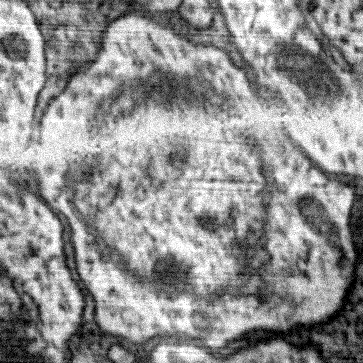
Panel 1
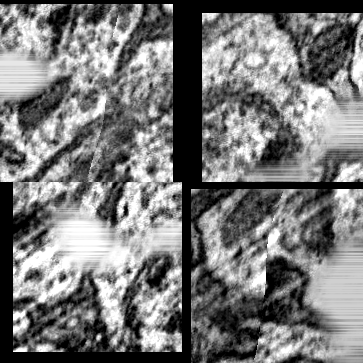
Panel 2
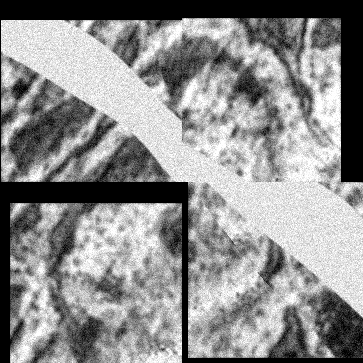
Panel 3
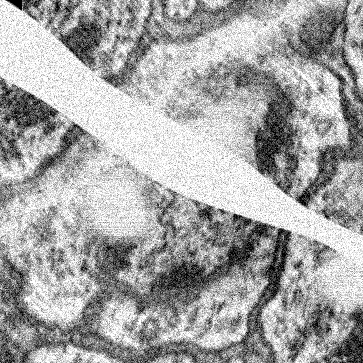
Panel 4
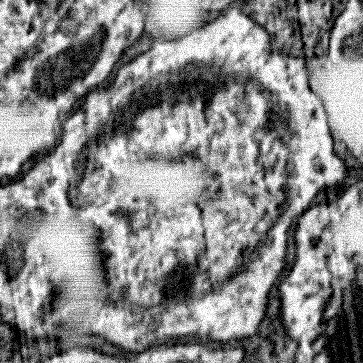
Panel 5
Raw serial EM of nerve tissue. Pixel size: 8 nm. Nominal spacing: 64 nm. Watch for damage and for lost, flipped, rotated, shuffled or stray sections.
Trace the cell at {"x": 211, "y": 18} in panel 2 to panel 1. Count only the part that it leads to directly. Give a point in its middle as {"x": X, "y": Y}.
{"x": 193, "y": 9}

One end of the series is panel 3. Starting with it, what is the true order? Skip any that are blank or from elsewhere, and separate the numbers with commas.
3, 5, 1, 4, 2

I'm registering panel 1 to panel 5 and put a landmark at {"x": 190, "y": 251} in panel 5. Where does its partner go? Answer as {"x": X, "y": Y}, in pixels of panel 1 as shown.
{"x": 164, "y": 252}

